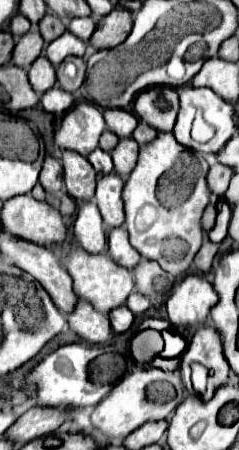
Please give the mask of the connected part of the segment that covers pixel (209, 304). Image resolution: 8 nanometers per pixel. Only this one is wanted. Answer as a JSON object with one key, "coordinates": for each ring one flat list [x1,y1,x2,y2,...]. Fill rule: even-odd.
{"coordinates":[[188,275,182,283,176,285,176,289,172,291,166,307,168,307,168,319,172,327,194,327,196,323,206,323,208,313,212,311,212,307,218,303,218,295,212,287,212,283,208,283,204,277,200,275]]}

